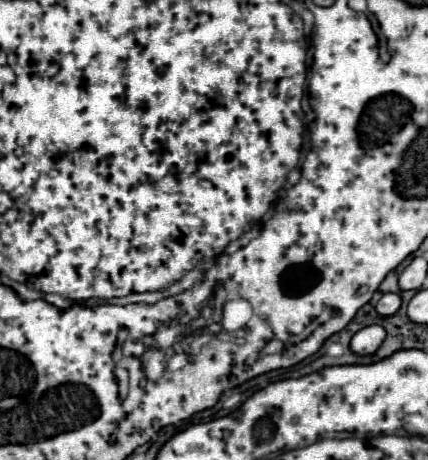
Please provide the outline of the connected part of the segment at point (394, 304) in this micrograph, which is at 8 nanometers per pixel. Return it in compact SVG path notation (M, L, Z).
M385 293L381 299L379 299L379 303L377 303L377 313L379 315L393 315L397 309L401 307L401 297L397 295L397 293Z

